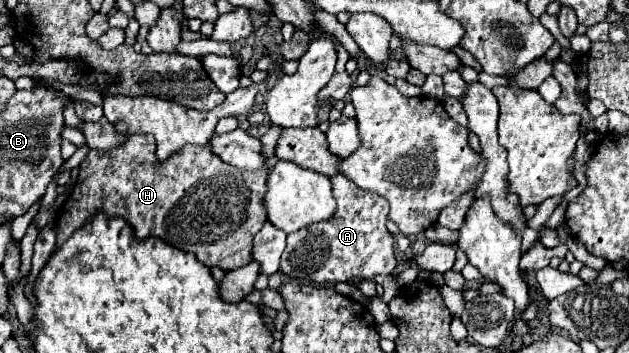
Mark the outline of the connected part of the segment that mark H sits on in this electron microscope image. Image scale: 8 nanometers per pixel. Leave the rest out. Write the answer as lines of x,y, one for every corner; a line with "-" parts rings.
137,134
137,136
127,136
123,144
119,144
117,148
113,150
91,150
87,154
87,158
81,162
79,166
79,176
75,180
75,186
69,194
69,198
65,200
65,204
61,206
59,210
59,216
57,216
57,248
73,234
75,228
81,228
85,224
85,220
89,220
95,212
103,210
103,212
109,212
109,216
123,216
135,230
137,238
147,238
147,236
157,236
161,240
165,240
167,244
173,244
175,248
181,248
181,250
187,250
187,252
193,252
205,266
213,268
213,266
219,266
223,270
233,270
233,268
241,268
245,264
249,264
253,260
251,256
251,248
253,248
253,236
261,230
261,224
265,224
265,204
261,204
261,200
265,198
265,180
267,180
267,172
270,167
273,167
280,159
276,156
267,158
265,162
265,168
257,172
245,172
245,170
239,170
239,168
233,168
229,164
225,164
217,154
213,154
211,146
205,144
205,146
185,146
181,152
177,152
175,156
171,156
169,160
165,160
163,164
157,164
157,156
155,156
155,140
153,136
149,134

